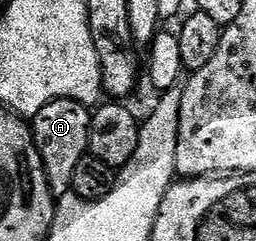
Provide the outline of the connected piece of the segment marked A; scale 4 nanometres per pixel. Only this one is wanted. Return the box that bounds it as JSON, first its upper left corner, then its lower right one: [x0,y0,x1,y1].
[31,98,93,196]

